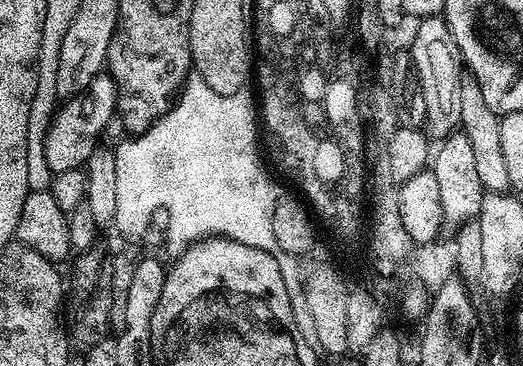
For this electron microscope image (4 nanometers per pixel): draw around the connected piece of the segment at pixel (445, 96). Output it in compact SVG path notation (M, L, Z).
M430 16L420 19L416 24L418 25L417 31L413 34L413 66L417 69L414 70L415 76L421 81L423 100L427 103L427 116L425 117L424 129L427 131L430 139L444 140L461 125L459 92L463 85L463 66L459 61L458 55L455 53L453 37L444 17Z

